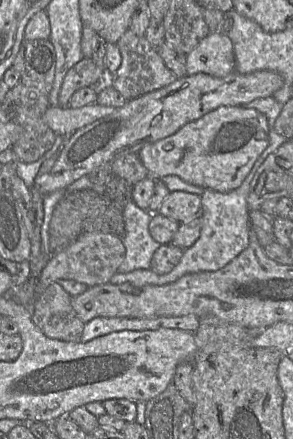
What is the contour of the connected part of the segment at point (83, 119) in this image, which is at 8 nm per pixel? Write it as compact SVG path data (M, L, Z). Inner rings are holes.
M92 103L81 108L49 106L43 115L44 122L56 136L73 135L78 129L111 115L117 109Z

